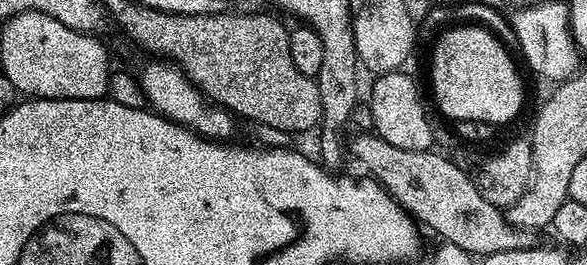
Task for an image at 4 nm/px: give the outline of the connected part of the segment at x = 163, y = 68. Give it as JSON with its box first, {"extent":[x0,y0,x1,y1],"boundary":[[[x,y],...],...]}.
{"extent":[139,59,235,142],"boundary":[[[150,59],[150,64],[142,72],[139,72],[141,89],[145,92],[148,107],[159,116],[165,116],[168,120],[174,120],[177,124],[198,132],[206,140],[225,142],[230,139],[233,132],[235,117],[226,108],[211,106],[210,101],[196,88],[193,81],[185,75],[183,69],[176,64],[164,59]]]}

